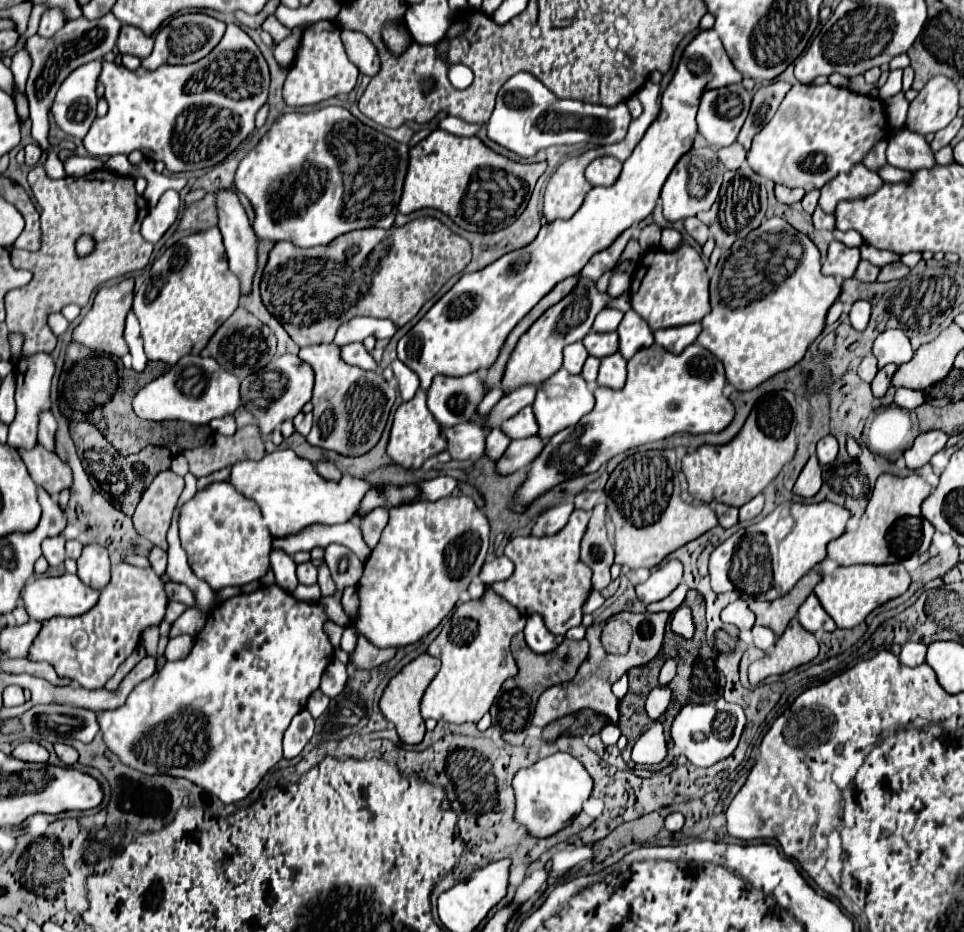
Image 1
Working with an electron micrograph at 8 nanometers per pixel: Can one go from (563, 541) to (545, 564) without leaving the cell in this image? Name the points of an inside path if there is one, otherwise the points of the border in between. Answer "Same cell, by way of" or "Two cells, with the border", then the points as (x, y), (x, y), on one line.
Same cell, by way of (545, 554)

